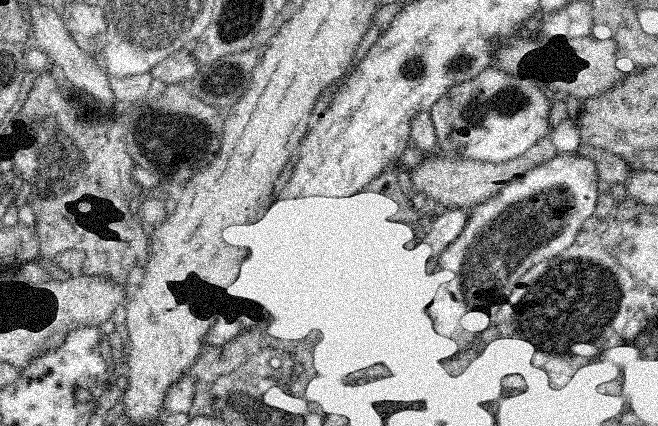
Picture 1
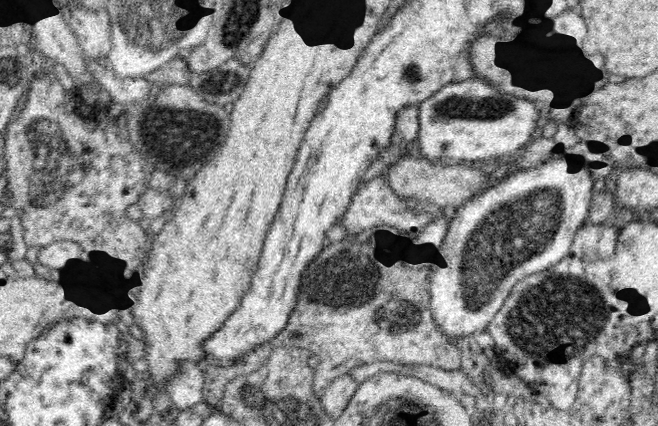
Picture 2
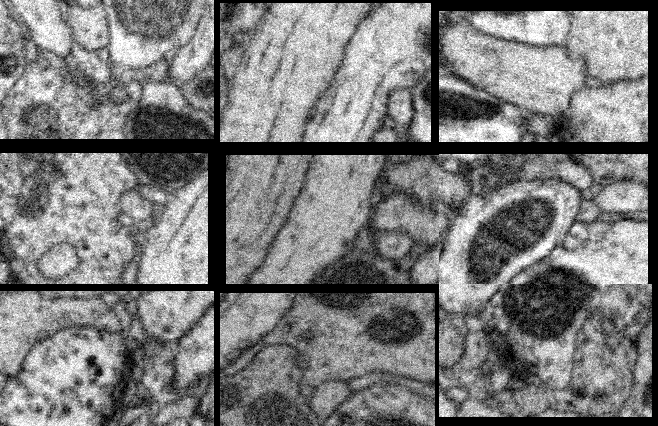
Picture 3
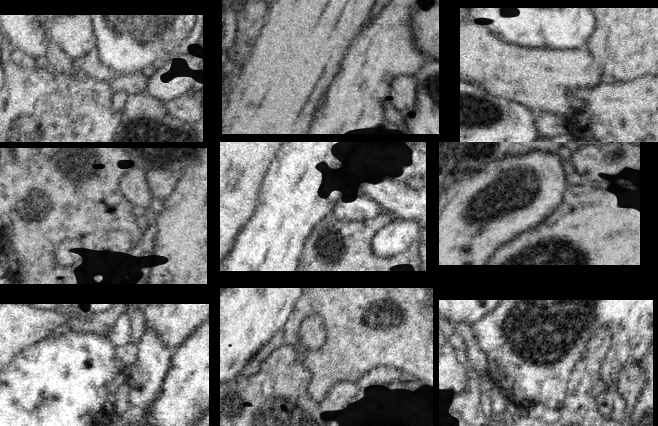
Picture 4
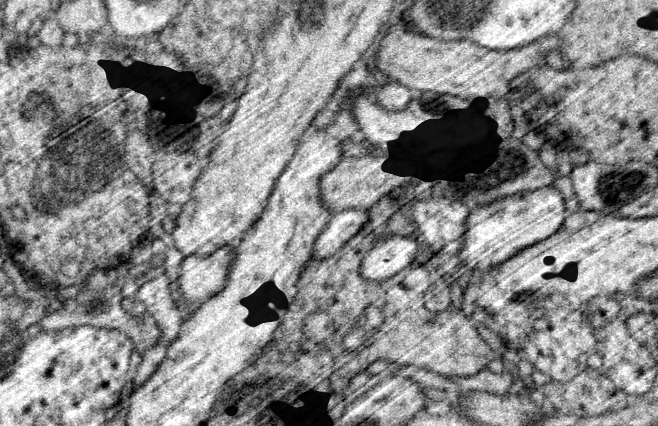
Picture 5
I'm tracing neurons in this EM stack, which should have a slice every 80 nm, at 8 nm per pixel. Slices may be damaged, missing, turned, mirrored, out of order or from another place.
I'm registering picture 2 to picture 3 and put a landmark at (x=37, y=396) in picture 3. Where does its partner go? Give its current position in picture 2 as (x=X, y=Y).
(x=36, y=382)

